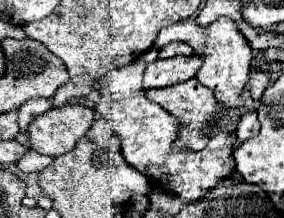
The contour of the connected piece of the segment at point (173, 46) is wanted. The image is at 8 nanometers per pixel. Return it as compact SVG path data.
M171 41L171 43L167 43L165 47L159 49L159 59L167 59L167 57L173 57L173 55L189 55L189 53L193 53L193 49L187 43Z

